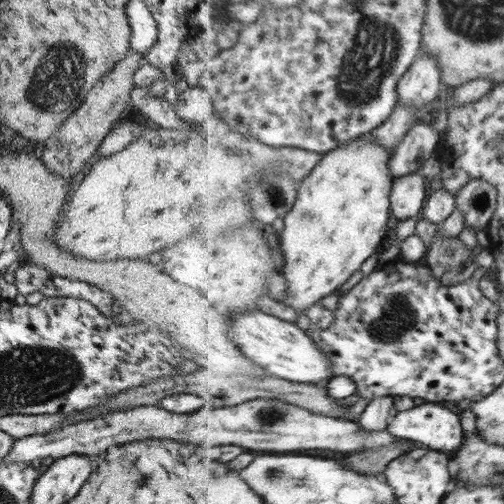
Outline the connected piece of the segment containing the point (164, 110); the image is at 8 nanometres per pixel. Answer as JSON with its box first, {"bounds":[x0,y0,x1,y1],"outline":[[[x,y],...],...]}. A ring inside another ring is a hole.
{"bounds":[130,87,182,129],"outline":[[[134,87],[130,92],[130,107],[143,113],[153,127],[175,129],[182,121],[164,98],[149,96],[147,87]]]}

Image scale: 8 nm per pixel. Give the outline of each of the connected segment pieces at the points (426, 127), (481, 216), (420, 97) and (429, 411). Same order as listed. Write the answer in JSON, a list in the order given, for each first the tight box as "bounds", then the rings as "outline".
[{"bounds":[390,123,442,179],"outline":[[[419,123],[408,131],[406,137],[395,148],[390,160],[390,169],[394,179],[415,173],[437,153],[442,137],[431,123]]]},{"bounds":[456,179,498,230],"outline":[[[483,179],[467,183],[456,195],[456,210],[464,214],[466,228],[486,230],[498,207],[498,189]]]},{"bounds":[399,54,443,111],"outline":[[[421,54],[414,61],[410,71],[399,81],[399,102],[419,111],[439,96],[443,84],[441,68],[435,56]]]},{"bounds":[388,403,465,452],"outline":[[[423,403],[405,411],[399,411],[391,418],[388,428],[392,435],[400,439],[407,439],[426,444],[429,448],[441,452],[455,451],[463,446],[465,430],[461,416],[451,408],[445,408],[438,403]]]}]

